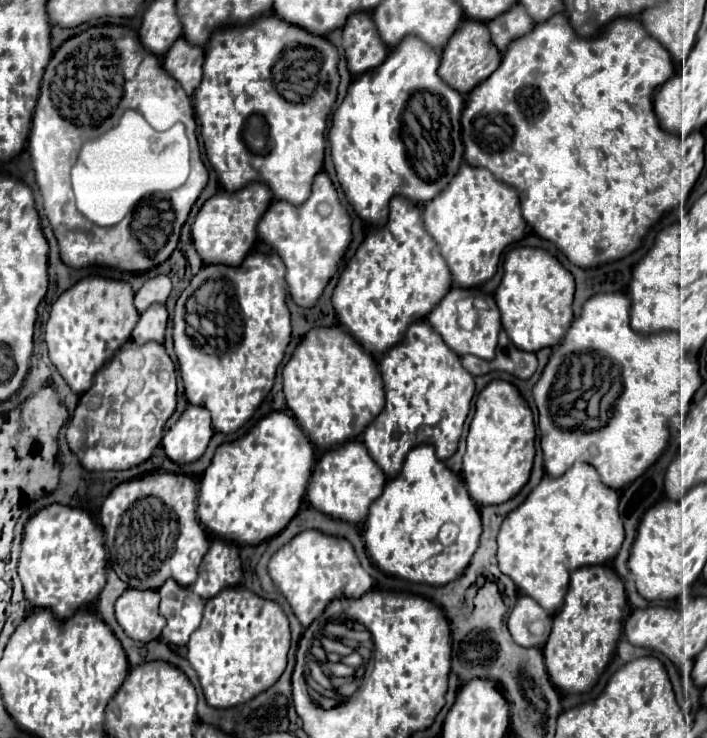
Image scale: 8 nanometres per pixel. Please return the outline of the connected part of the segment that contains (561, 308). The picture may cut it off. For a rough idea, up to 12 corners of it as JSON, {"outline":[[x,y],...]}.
{"outline":[[543,248],[505,254],[501,324],[527,352],[573,320],[575,280]]}

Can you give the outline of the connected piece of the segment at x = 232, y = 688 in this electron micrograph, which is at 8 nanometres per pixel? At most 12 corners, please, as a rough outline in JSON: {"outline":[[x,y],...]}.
{"outline":[[209,598],[187,644],[207,704],[231,708],[287,666],[279,602]]}

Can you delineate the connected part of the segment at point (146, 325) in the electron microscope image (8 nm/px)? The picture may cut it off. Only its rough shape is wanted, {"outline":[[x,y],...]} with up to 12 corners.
{"outline":[[151,306],[133,330],[137,344],[163,342],[167,308]]}

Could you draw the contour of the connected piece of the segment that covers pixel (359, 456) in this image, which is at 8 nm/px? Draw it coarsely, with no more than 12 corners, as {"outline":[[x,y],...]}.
{"outline":[[351,440],[313,468],[315,510],[361,524],[387,476]]}

